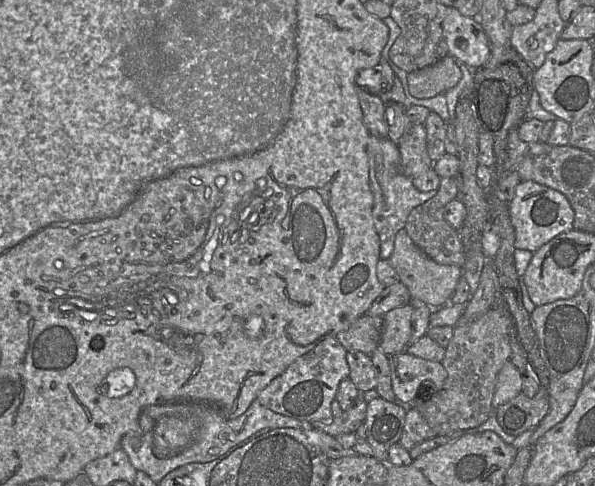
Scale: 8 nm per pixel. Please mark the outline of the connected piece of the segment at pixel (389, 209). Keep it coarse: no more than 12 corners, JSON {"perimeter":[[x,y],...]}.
{"perimeter":[[389,138],[366,147],[380,259],[389,259],[408,215],[433,198],[399,173]]}

